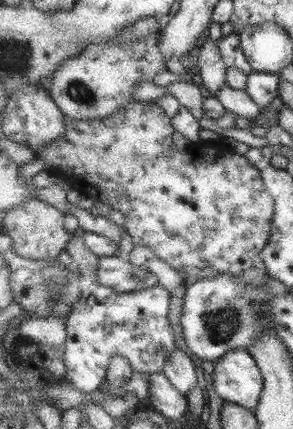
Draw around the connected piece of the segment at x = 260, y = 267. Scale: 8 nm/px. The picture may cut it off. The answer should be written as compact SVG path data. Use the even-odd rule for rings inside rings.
M130 102L121 108L121 111L110 115L108 119L70 119L65 120L66 128L65 135L60 139L55 140L55 143L50 143L49 147L44 147L42 152L38 150L35 152L35 159L40 159L46 163L47 167L53 167L59 171L64 172L64 179L72 184L74 188L74 195L76 192L82 192L87 197L93 198L95 201L102 202L108 207L119 210L125 216L123 226L127 233L131 236L131 242L136 246L148 246L153 248L155 256L167 263L177 272L185 272L186 276L196 276L198 280L204 280L211 276L218 276L219 274L229 274L236 276L237 280L241 280L241 284L245 284L248 290L245 296L248 296L250 303L254 305L254 309L266 310L266 299L268 292L266 292L266 280L268 280L269 272L267 264L262 258L262 251L267 247L271 232L273 231L273 218L275 215L275 200L266 188L262 170L258 169L253 162L244 158L244 155L234 154L234 152L226 152L226 154L216 154L214 162L212 156L206 156L206 148L204 148L204 156L192 156L190 151L178 150L174 146L174 125L170 116L166 116L166 112L153 102Z

